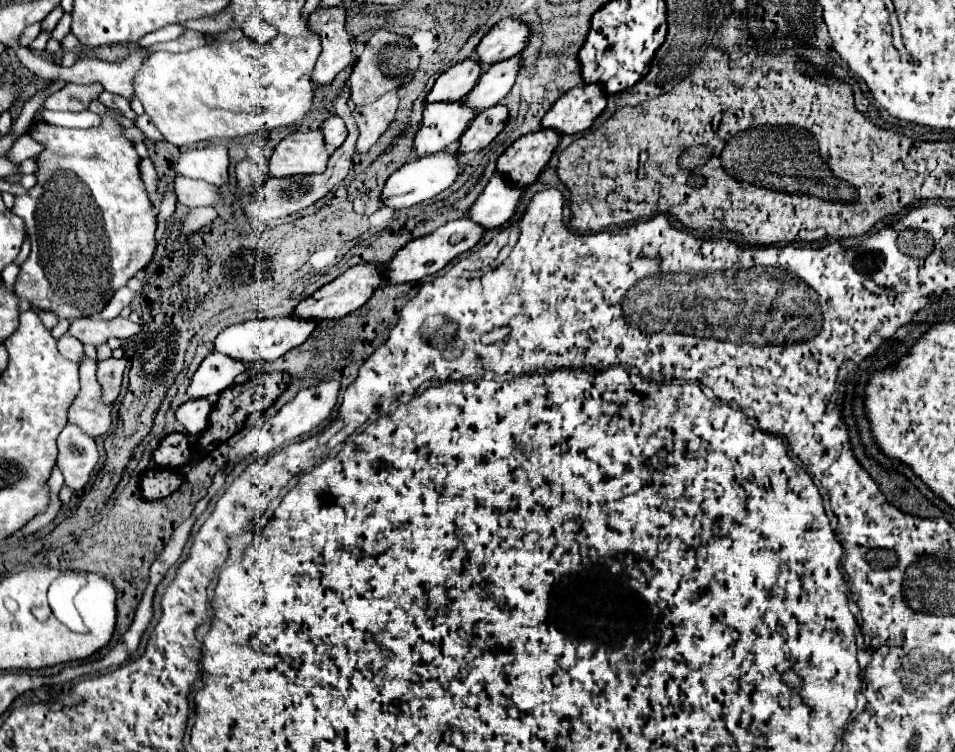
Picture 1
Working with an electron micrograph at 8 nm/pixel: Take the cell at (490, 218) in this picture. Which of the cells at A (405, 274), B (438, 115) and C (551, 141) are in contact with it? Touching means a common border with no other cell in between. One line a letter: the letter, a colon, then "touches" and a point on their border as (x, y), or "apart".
A: touches (475, 222)
B: apart
C: touches (510, 179)

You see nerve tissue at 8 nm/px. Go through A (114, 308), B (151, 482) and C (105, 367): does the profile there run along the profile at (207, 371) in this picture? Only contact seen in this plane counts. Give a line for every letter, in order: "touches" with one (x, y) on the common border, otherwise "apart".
A: apart
B: apart
C: apart

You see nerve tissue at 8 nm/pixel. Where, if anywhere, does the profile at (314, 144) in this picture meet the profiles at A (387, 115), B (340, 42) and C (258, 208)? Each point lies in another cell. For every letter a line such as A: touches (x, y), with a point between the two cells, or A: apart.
A: apart
B: apart
C: touches (304, 173)

